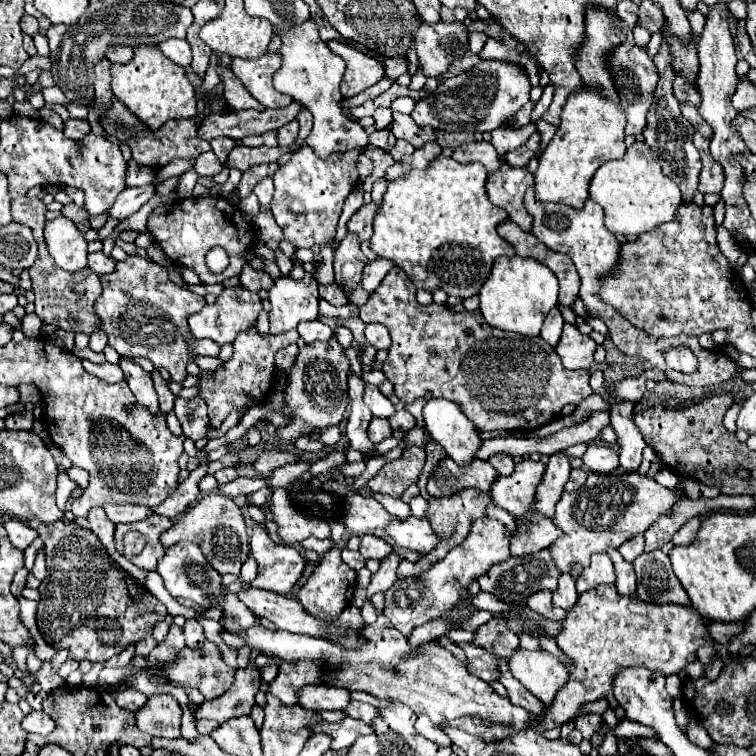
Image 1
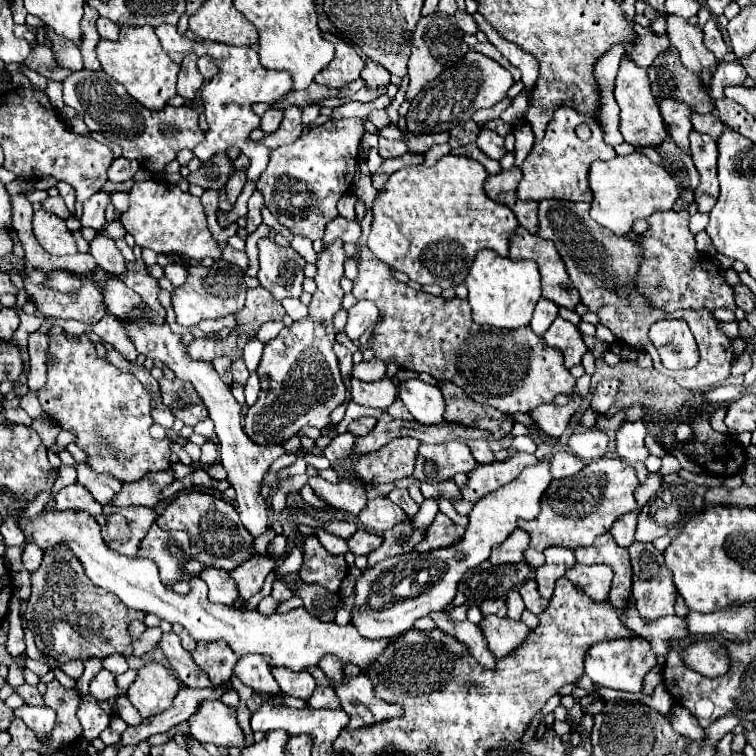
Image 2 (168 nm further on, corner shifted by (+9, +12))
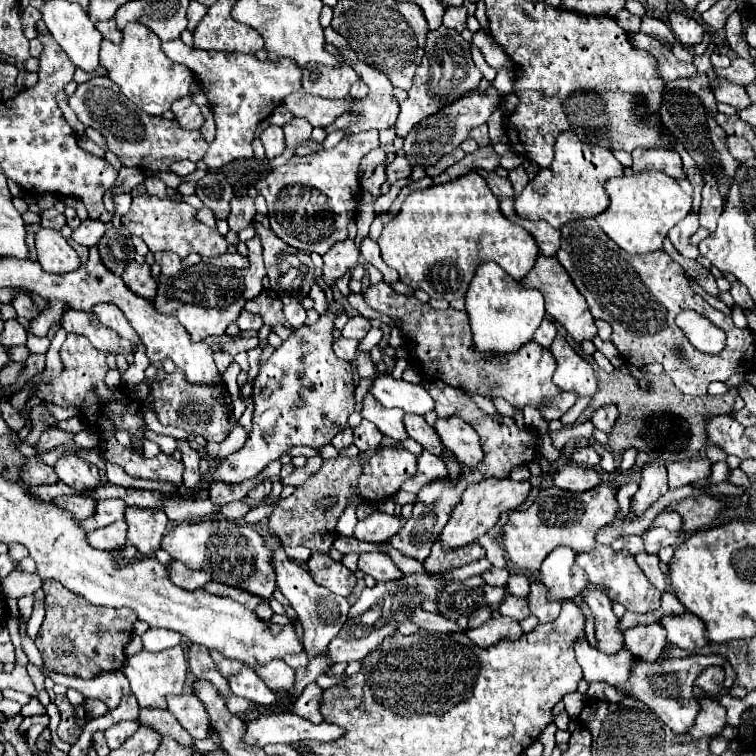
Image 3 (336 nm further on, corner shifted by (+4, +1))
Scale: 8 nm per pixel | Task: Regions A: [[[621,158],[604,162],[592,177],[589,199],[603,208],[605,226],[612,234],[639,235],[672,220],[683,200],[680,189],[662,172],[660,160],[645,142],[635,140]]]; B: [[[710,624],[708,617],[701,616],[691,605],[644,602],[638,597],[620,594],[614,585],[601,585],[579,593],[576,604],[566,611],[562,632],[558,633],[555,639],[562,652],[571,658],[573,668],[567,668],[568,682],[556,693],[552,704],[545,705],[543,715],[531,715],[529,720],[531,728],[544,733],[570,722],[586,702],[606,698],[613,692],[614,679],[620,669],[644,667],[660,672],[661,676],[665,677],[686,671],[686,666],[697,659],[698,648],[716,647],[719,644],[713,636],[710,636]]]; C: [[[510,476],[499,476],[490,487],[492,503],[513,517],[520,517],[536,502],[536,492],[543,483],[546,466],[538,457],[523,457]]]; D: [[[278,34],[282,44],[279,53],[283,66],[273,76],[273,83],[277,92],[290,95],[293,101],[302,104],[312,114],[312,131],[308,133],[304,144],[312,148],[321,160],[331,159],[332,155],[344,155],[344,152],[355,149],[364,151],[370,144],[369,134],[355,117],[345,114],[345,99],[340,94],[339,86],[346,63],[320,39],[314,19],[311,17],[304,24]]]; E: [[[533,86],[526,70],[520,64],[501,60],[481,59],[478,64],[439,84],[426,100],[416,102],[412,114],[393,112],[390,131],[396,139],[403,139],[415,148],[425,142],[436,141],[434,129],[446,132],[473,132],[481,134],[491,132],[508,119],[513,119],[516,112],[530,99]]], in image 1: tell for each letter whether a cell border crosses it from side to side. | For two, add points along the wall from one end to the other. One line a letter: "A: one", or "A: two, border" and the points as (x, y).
A: one
B: one
C: one
D: one
E: two, border (411, 115), (420, 126), (428, 125), (433, 129)

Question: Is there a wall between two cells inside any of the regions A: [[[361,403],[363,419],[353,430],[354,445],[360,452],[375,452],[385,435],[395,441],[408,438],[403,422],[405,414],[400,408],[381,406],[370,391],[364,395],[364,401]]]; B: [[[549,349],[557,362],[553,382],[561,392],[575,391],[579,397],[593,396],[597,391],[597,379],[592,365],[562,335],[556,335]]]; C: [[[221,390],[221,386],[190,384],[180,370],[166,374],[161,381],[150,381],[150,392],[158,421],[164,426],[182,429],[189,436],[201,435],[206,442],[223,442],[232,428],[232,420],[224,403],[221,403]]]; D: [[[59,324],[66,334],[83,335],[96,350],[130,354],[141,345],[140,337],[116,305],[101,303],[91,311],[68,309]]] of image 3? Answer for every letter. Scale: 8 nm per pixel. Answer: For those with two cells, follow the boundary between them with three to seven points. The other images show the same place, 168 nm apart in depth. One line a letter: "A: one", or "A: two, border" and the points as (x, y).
A: two, border (363, 418), (370, 421), (383, 435)
B: one
C: one
D: two, border (91, 310), (104, 325), (111, 328), (122, 338), (128, 339), (135, 346)

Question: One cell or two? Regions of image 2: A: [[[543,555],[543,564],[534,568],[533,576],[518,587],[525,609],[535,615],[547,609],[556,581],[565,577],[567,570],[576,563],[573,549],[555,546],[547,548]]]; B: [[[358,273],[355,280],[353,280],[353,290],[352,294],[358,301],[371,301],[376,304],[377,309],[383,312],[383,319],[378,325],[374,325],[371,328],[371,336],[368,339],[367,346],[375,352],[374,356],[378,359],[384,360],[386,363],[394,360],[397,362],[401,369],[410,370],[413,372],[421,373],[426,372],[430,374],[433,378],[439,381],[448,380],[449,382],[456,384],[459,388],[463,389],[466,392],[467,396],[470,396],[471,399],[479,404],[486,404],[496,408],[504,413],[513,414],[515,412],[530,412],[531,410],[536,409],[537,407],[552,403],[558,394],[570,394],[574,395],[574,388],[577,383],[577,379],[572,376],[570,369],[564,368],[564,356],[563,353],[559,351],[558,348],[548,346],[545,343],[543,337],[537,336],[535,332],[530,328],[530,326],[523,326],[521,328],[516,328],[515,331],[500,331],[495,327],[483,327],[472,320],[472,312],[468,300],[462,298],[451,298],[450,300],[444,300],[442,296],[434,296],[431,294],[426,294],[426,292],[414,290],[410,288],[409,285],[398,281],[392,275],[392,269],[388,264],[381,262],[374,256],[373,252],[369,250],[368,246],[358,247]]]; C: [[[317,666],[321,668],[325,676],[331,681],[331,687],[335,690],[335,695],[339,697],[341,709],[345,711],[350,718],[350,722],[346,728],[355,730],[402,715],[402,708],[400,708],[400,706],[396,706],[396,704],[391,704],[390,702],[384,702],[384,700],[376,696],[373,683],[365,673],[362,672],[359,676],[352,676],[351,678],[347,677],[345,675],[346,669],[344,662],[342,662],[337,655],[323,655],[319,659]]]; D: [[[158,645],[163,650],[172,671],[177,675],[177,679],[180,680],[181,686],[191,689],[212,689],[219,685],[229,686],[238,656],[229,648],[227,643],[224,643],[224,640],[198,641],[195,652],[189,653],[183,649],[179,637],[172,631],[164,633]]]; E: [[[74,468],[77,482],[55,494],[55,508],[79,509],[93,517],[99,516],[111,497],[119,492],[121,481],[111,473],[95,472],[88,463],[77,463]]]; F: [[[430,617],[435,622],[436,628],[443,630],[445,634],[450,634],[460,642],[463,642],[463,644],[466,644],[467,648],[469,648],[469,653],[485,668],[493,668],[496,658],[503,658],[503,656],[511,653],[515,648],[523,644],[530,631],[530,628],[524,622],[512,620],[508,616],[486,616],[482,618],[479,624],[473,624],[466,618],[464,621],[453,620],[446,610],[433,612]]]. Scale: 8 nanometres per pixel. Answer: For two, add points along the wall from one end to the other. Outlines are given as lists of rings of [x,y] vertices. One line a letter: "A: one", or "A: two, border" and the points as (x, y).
A: two, border (534, 576), (538, 593), (548, 600)
B: one
C: one
D: two, border (191, 653), (190, 656), (193, 661), (207, 675), (208, 680), (214, 686)
E: two, border (77, 482), (90, 494), (103, 507)
F: two, border (478, 624), (485, 645), (495, 659)

